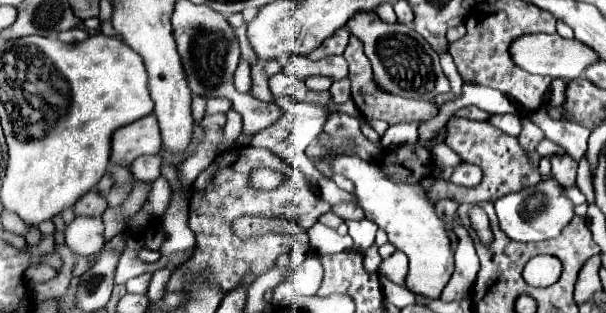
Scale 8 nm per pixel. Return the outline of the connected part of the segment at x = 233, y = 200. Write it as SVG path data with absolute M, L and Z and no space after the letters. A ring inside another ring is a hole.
M244 146L220 154L204 172L200 172L200 176L194 182L190 204L190 228L196 234L198 250L192 256L192 260L188 260L172 274L168 282L168 292L188 288L200 274L210 276L212 284L222 288L224 292L236 290L238 286L250 284L256 276L270 270L282 252L292 250L294 240L280 234L266 234L250 240L238 238L230 228L234 218L242 214L284 216L296 220L300 226L308 230L320 218L320 214L328 210L330 204L318 198L316 190L312 190L310 180L298 170L292 170L292 166L288 166L288 162L284 162L282 158L276 158L270 150ZM250 182L254 188L250 186Z

